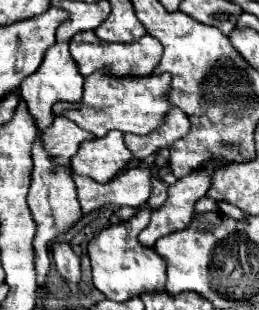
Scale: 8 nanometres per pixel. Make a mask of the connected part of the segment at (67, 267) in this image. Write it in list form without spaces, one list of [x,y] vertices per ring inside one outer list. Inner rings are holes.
[[[56,242],[52,246],[52,256],[54,256],[54,264],[58,274],[68,282],[68,284],[76,284],[80,282],[80,260],[74,256],[70,244],[66,242]]]

